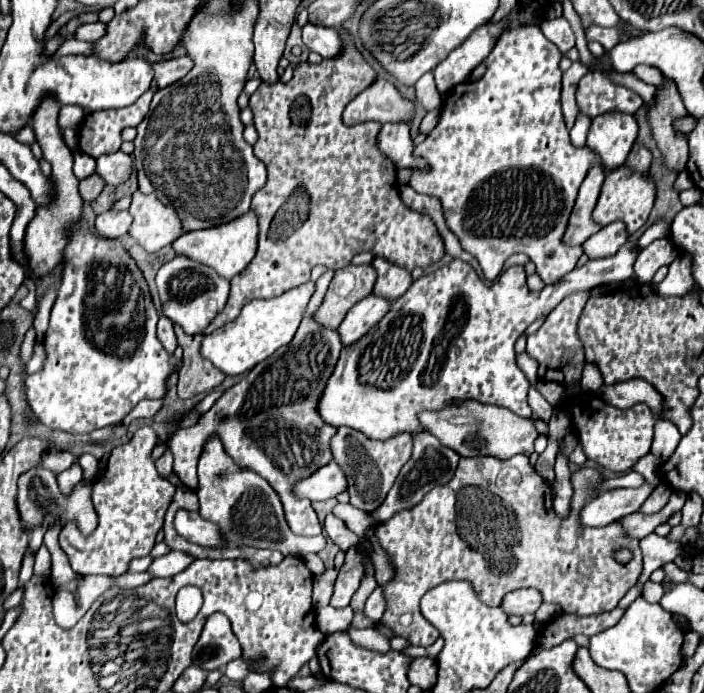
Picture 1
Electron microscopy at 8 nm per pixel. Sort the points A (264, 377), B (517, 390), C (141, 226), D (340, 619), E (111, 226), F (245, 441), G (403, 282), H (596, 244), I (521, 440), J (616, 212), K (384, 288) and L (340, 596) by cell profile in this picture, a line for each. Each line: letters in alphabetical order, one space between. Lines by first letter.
A F
B
C
D
E
G K
H
I
J
L

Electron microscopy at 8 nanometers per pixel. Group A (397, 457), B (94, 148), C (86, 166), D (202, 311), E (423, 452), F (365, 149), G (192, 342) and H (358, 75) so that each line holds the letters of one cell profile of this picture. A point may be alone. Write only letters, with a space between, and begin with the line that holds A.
A
B
C
D
E
F H
G

